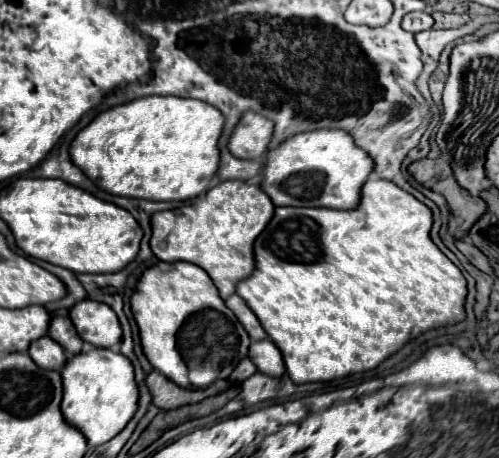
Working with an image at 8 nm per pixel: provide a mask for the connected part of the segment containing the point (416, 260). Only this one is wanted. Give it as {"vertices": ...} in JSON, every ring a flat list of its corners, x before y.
{"vertices":[[368,178,360,192,360,204,354,210,330,210,330,208,276,208,274,218,268,222,266,230,256,238,254,242,254,272,238,282,236,294,250,306,250,310,258,316,262,328,270,336,270,340,278,346,278,350,284,356,286,372,290,374,292,382,304,384,304,382,320,382,320,380,332,380,342,378,350,372,360,370,372,370,382,360,386,360,390,354,398,352,406,342,420,336,426,330,456,324,464,320,464,300,466,300,466,280,462,272,436,248,436,244,430,240,430,228,432,228,432,212,418,202,412,194,404,192,392,182,380,180,380,178]]}

